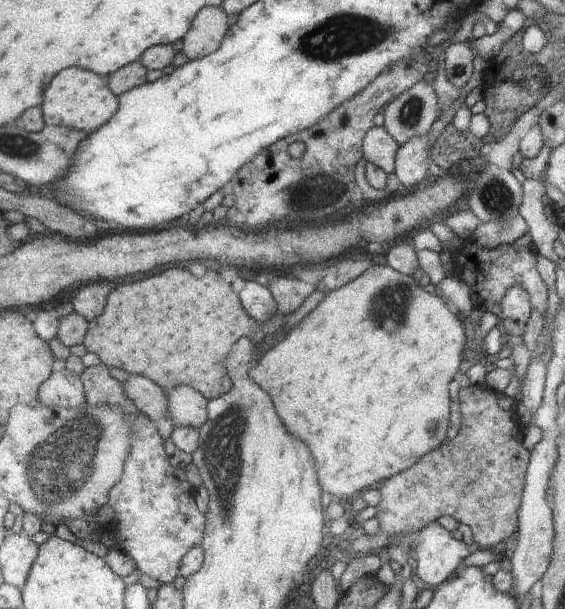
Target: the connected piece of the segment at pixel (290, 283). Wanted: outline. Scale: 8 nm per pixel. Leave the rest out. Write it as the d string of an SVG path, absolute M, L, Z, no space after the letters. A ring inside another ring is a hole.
M273 276L269 280L269 289L278 303L279 313L287 315L298 310L316 288L296 277Z

